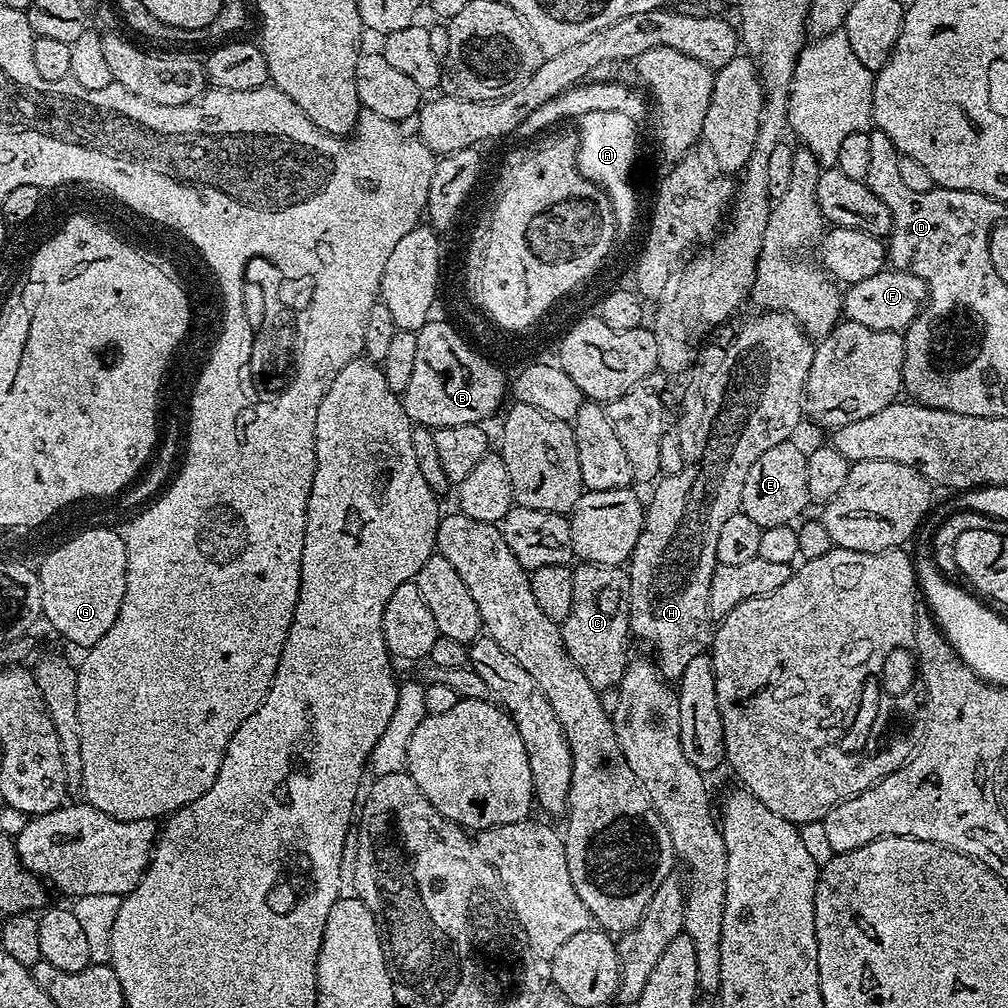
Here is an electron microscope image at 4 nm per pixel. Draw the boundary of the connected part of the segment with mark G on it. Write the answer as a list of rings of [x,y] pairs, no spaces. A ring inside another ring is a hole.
[[[112,526],[102,532],[90,532],[75,540],[72,535],[65,539],[48,557],[38,564],[42,586],[43,619],[64,640],[77,644],[81,650],[94,647],[114,626],[118,610],[122,610],[122,598],[126,594],[128,551],[123,535]]]

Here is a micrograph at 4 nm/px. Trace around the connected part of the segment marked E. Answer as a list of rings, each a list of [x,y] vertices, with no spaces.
[[[793,442],[770,446],[746,470],[746,482],[742,486],[740,507],[747,516],[754,518],[760,528],[769,528],[779,524],[792,524],[801,515],[800,511],[810,504],[806,490],[805,449],[800,449]]]

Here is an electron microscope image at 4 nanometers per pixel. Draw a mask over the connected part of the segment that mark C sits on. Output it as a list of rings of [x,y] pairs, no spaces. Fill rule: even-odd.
[[[577,563],[572,568],[574,586],[574,602],[570,602],[570,612],[560,624],[560,633],[564,649],[570,654],[574,666],[582,670],[586,682],[598,690],[619,685],[622,674],[628,668],[628,573],[620,566],[606,566],[605,564]]]

